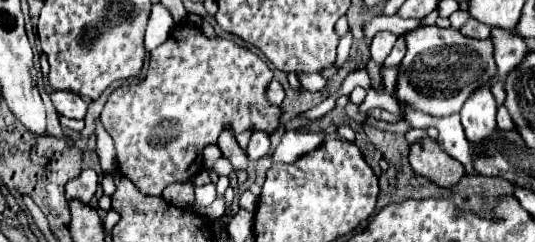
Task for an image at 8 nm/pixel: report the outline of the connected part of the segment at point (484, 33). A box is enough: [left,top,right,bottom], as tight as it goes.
[460,19,492,39]

